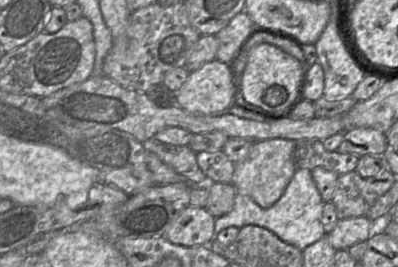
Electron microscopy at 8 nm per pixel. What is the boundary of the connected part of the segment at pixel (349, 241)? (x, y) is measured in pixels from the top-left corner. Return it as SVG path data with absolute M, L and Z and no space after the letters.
M366 216L338 220L328 234L328 240L336 250L348 250L352 245L367 242L371 237L372 221Z

